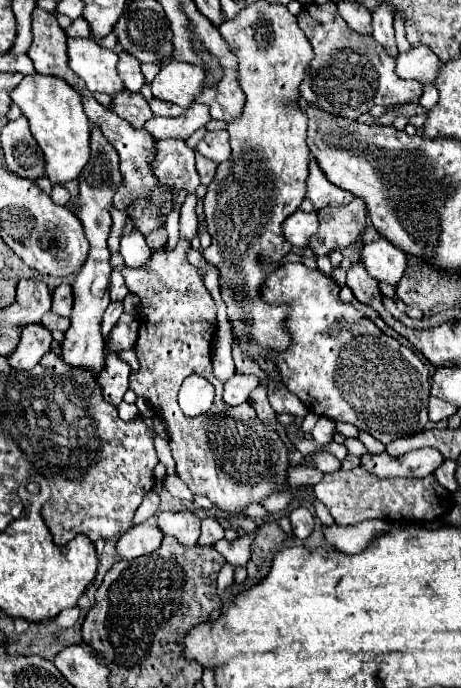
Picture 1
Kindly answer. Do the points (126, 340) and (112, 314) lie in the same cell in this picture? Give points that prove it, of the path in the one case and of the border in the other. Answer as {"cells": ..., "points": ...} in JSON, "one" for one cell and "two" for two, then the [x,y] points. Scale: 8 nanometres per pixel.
{"cells":"two","points":[[107,341],[109,335],[112,333],[114,326],[116,326],[116,324],[118,323],[118,320],[121,318],[123,312]]}

